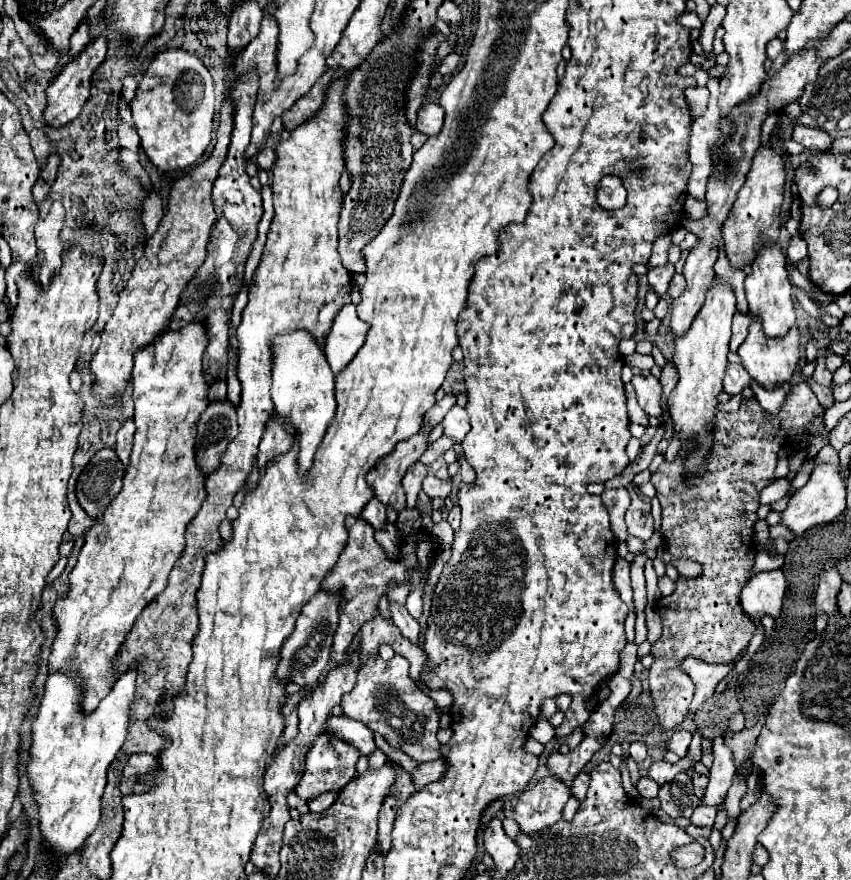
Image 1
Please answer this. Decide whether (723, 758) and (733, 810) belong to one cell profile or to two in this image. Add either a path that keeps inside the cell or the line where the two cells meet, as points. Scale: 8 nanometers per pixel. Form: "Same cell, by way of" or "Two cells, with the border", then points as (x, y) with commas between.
Two cells, with the border (724, 806), (728, 790), (731, 788), (734, 775), (737, 772)

